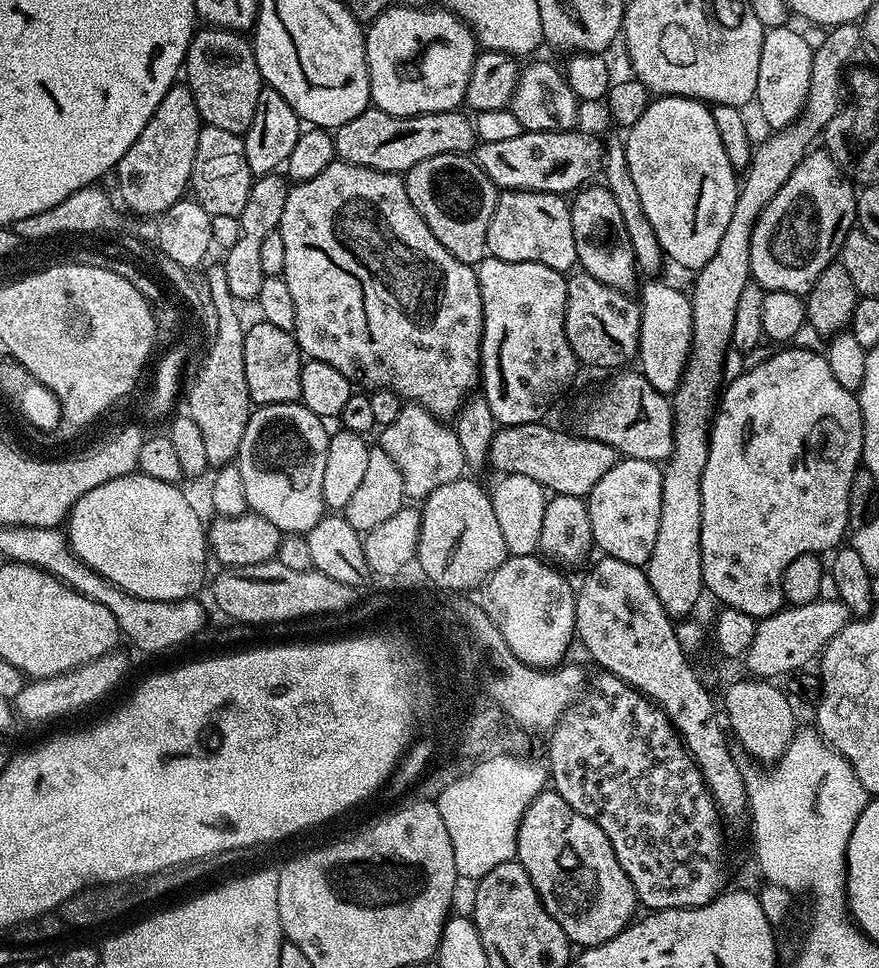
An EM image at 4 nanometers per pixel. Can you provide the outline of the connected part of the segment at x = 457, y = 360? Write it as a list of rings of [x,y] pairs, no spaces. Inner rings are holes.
[[[337,158],[330,166],[326,166],[326,170],[322,170],[322,174],[293,183],[289,187],[286,210],[282,210],[278,231],[282,234],[282,243],[286,245],[283,278],[294,298],[294,335],[301,353],[310,360],[330,362],[334,370],[342,370],[342,374],[346,374],[346,378],[357,385],[367,386],[372,390],[391,388],[405,401],[422,405],[431,416],[455,417],[475,389],[472,387],[481,383],[480,343],[484,325],[482,294],[478,290],[475,267],[458,262],[458,258],[454,258],[454,254],[450,254],[450,250],[446,250],[446,246],[442,246],[442,242],[438,242],[438,238],[430,234],[430,226],[426,226],[422,214],[414,210],[414,202],[410,202],[406,194],[403,175],[379,172],[366,166],[354,166]]]

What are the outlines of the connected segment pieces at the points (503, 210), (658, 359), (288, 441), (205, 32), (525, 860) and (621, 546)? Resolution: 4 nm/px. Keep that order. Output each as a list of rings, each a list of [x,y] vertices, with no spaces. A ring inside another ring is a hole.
[[[501,191],[496,197],[496,209],[490,218],[490,230],[486,230],[487,255],[496,256],[506,262],[538,262],[542,266],[550,266],[550,270],[568,274],[577,267],[576,262],[576,239],[574,238],[574,226],[572,225],[572,209],[569,201],[564,196],[556,196],[553,192],[509,192]]]
[[[650,282],[641,287],[639,346],[637,348],[638,368],[641,375],[658,391],[670,394],[680,384],[689,346],[692,344],[693,308],[691,297],[684,291]]]
[[[299,402],[259,405],[246,422],[246,434],[242,434],[238,457],[242,486],[246,486],[246,502],[251,511],[274,522],[282,534],[306,534],[326,515],[322,498],[322,473],[326,471],[330,432],[324,429],[324,424],[321,417]]]
[[[201,27],[192,37],[182,69],[183,75],[188,75],[186,83],[194,94],[194,106],[198,106],[201,121],[210,128],[230,130],[230,134],[235,136],[243,136],[250,130],[250,122],[254,122],[254,110],[258,110],[258,94],[266,86],[260,77],[253,45],[249,41],[247,44],[244,39],[241,33],[231,32],[228,28]]]
[[[555,790],[537,794],[522,814],[515,859],[530,874],[544,909],[581,949],[614,938],[637,915],[636,891],[610,846],[610,838],[590,818],[578,814]]]
[[[617,459],[606,475],[590,490],[586,498],[589,512],[592,543],[601,548],[604,556],[613,556],[627,564],[647,565],[650,554],[654,550],[654,538],[658,538],[658,518],[662,514],[662,468],[651,460]]]

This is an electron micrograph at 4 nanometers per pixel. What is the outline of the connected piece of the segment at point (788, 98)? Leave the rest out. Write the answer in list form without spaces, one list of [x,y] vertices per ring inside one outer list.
[[[784,25],[769,28],[765,31],[754,102],[756,106],[759,106],[760,114],[770,126],[769,129],[779,130],[788,127],[800,116],[801,110],[804,109],[806,94],[809,92],[810,70],[813,64],[812,53],[813,50],[808,46],[805,35],[801,31],[796,32],[792,29],[792,26]]]

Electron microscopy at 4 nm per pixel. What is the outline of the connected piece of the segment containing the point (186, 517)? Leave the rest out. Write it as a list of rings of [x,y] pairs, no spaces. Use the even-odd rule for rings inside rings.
[[[139,474],[114,478],[114,482],[105,482],[102,486],[94,486],[94,490],[90,490],[90,494],[82,494],[82,498],[78,498],[78,502],[72,507],[71,514],[68,515],[66,535],[69,547],[72,548],[74,555],[84,562],[90,570],[102,574],[102,578],[106,578],[114,586],[118,586],[143,600],[187,600],[195,597],[197,595],[196,591],[204,584],[204,571],[208,568],[208,560],[210,564],[210,549],[205,521],[200,521],[195,506],[184,497],[182,489],[183,487],[174,484],[158,482],[158,478],[150,478]]]

